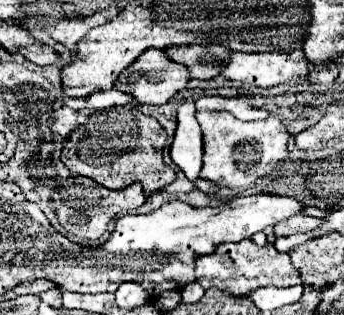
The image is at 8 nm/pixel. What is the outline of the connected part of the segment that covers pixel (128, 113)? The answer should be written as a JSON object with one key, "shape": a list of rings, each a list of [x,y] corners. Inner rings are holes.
{"shape":[[[111,107],[111,109],[101,109],[95,111],[89,121],[85,125],[79,125],[65,141],[63,153],[61,153],[61,161],[67,165],[67,169],[75,175],[83,175],[89,177],[93,181],[97,181],[99,185],[107,187],[107,189],[125,189],[131,183],[141,183],[145,193],[155,193],[159,189],[163,189],[165,185],[175,181],[175,171],[163,161],[163,147],[167,141],[167,133],[165,129],[159,125],[159,121],[151,115],[145,115],[137,109],[131,107]]]}

